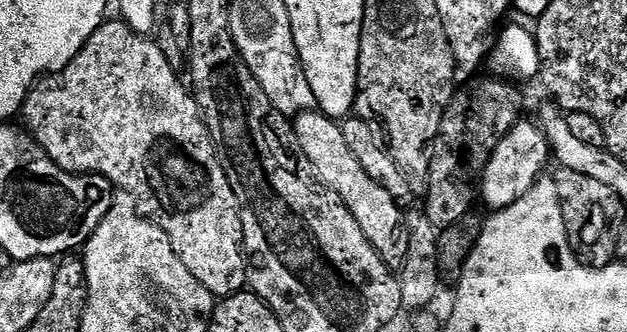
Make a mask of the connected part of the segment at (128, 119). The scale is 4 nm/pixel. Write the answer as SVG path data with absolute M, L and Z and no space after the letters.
M122 19L111 20L104 20L103 26L87 40L83 50L62 71L44 76L36 84L30 95L28 95L27 102L23 104L21 117L24 117L31 124L29 132L38 145L47 153L47 158L60 165L66 173L98 175L109 179L116 190L125 191L129 194L135 201L137 211L148 221L160 225L165 231L165 235L169 235L169 243L173 243L173 251L177 251L181 263L185 263L187 270L216 299L232 297L235 293L244 292L247 285L247 262L243 252L243 224L239 214L239 200L229 183L221 154L214 139L211 138L211 132L207 130L207 124L203 121L203 112L199 110L199 104L195 102L194 92L184 82L184 86L179 82L179 77L175 74L170 59L163 54L161 46L154 45L154 40L150 36L133 32Z

